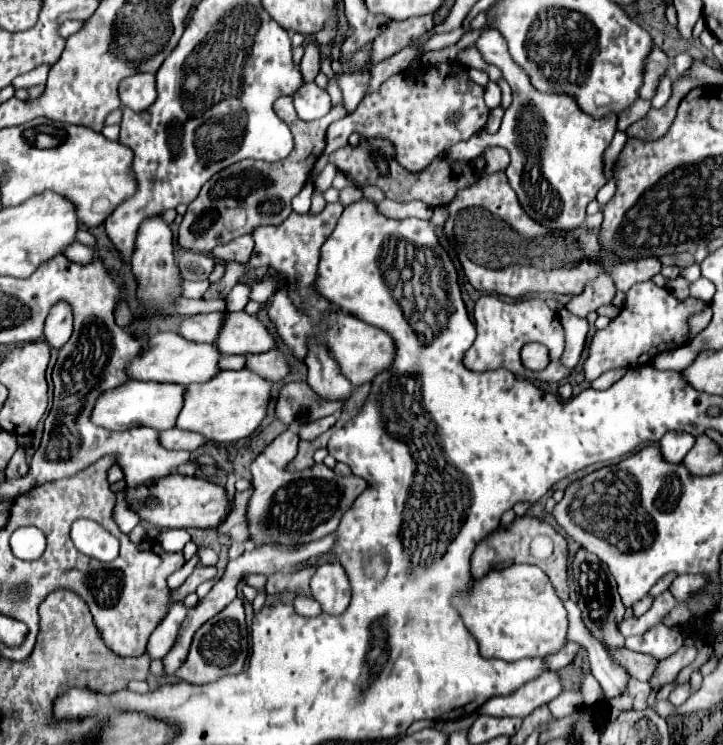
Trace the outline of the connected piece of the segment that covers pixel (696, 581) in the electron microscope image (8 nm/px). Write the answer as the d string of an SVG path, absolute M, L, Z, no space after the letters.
M678 575L670 585L670 593L678 601L684 601L692 589L700 589L700 585L704 585L704 583L706 583L706 579L702 575Z

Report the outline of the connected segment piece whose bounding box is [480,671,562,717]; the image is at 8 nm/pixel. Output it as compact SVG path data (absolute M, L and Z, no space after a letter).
M548 671L532 681L526 681L520 689L512 691L510 695L492 697L480 707L480 713L492 717L526 717L536 707L550 703L560 693L562 683L558 679L558 673Z

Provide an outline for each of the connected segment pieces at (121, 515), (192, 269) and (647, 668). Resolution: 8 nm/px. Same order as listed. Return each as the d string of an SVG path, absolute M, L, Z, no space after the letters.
M118 491L116 497L118 497L116 509L114 509L116 523L118 523L118 527L120 527L122 533L130 533L130 531L140 523L140 519L136 519L134 513L132 513L132 509L128 509L128 505L126 505L126 501L124 501L124 497L122 497L122 491Z
M180 251L178 255L178 269L182 279L188 281L204 281L212 273L214 259L204 253L194 253L194 251Z
M626 647L622 649L614 649L614 657L616 659L622 659L622 667L636 679L640 681L648 681L652 675L654 675L654 669L656 669L656 659L652 655L642 655L642 653L634 653Z

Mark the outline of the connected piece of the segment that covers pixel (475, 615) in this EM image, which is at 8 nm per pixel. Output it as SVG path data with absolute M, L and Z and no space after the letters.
M508 565L504 569L492 569L480 579L472 577L470 589L464 593L456 593L452 597L452 605L460 613L466 629L478 641L480 655L486 659L496 657L504 661L518 661L526 657L544 657L560 651L566 645L566 609L558 599L546 573L534 565Z

